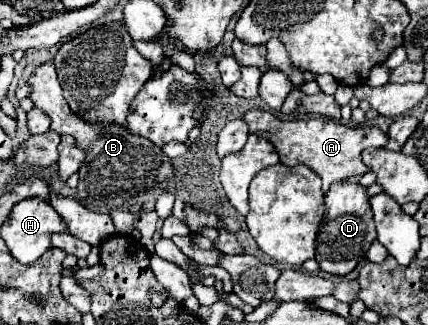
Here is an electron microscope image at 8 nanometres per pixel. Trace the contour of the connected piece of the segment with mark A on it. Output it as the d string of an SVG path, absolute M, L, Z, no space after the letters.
M253 109L243 115L243 121L247 121L249 131L253 135L261 135L275 145L281 163L291 167L303 163L311 167L323 179L323 191L327 191L329 185L333 185L335 181L347 181L355 175L361 177L367 171L367 167L361 161L361 151L367 147L383 147L387 143L387 135L381 133L377 127L351 129L333 121L325 121L321 117L281 121L269 111Z

